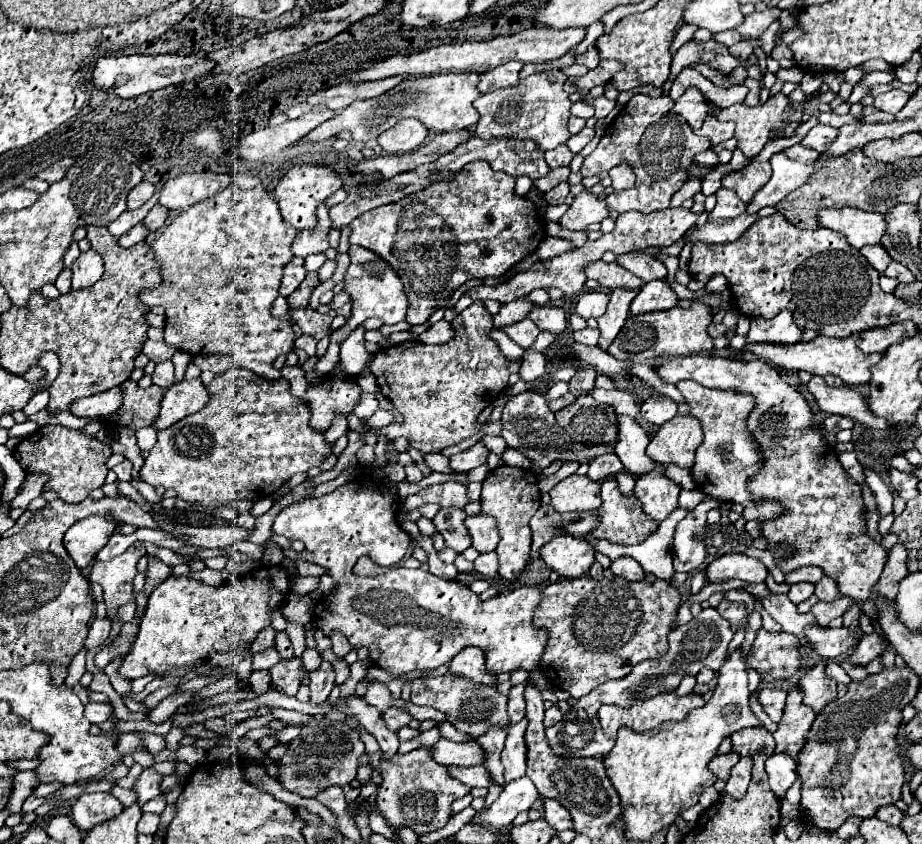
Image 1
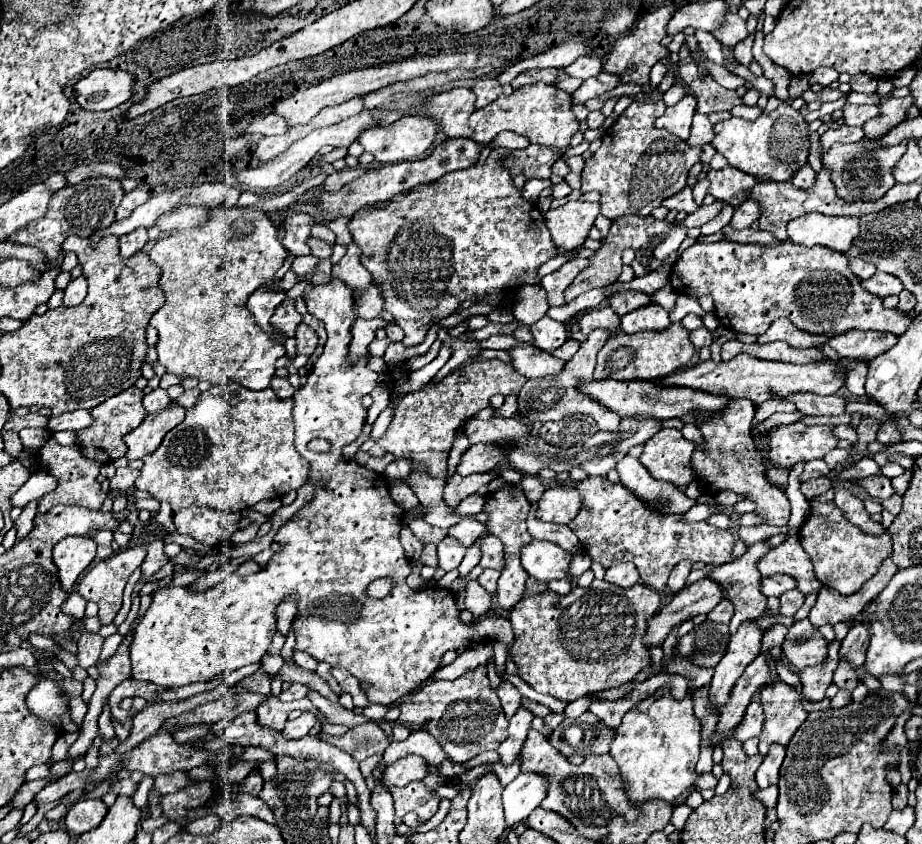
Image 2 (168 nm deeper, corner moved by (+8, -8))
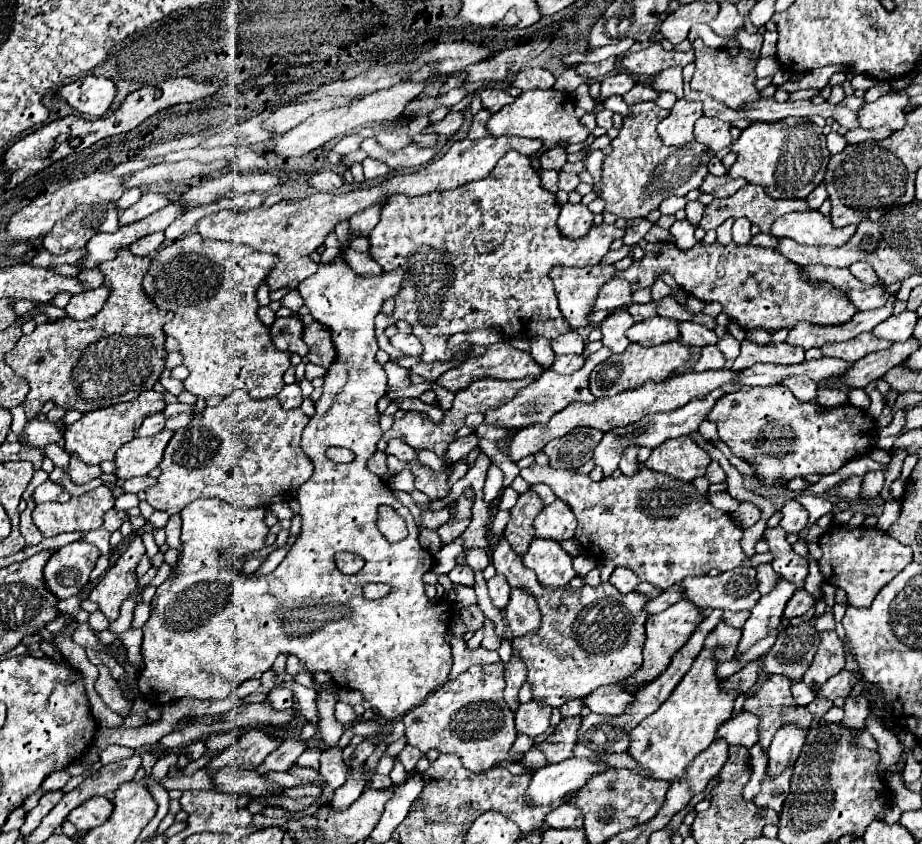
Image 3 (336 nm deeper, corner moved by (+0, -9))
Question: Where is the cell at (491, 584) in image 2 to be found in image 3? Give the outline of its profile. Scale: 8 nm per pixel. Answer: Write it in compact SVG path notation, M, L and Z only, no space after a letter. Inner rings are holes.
M496 574L486 584L488 584L488 594L492 598L492 604L502 610L508 604L508 598L510 598L510 586L508 586L508 582L504 580L504 576Z

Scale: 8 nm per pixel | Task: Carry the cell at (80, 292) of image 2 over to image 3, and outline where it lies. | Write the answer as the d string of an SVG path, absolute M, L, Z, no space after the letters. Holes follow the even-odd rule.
M100 286L96 290L80 292L80 296L72 296L64 310L74 320L86 320L88 316L94 316L104 306L106 298L108 298L108 290Z

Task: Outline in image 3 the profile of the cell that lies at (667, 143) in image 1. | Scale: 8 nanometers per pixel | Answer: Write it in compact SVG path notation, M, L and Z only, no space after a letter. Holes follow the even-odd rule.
M654 102L630 106L630 114L624 118L618 136L612 140L612 152L602 162L602 182L598 186L598 194L606 202L606 212L612 212L616 218L644 218L658 210L664 198L686 196L690 190L700 188L704 176L708 174L706 164L712 156L708 146L692 142L672 148L660 140L656 124L664 120L664 116L668 116L668 110Z

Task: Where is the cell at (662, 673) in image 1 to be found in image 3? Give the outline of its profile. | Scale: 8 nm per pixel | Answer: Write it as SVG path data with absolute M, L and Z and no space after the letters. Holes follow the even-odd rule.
M720 622L720 624L708 634L708 638L706 638L706 642L704 642L704 648L714 650L716 662L726 662L726 660L732 660L732 658L734 658L738 642L740 642L740 630L728 626L728 624L724 624L724 622Z

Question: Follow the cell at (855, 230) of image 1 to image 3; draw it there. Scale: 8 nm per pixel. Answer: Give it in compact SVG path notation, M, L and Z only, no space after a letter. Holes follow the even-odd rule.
M818 210L790 212L772 224L770 234L778 238L792 238L804 246L842 246L856 232L856 226L836 228L830 216Z

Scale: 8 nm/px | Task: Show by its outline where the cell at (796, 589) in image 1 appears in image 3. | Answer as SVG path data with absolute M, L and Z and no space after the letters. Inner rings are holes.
M796 590L794 596L788 600L786 604L786 610L784 610L784 616L786 618L794 618L794 616L802 616L806 614L810 608L814 608L816 600L812 594L808 594L806 590Z

